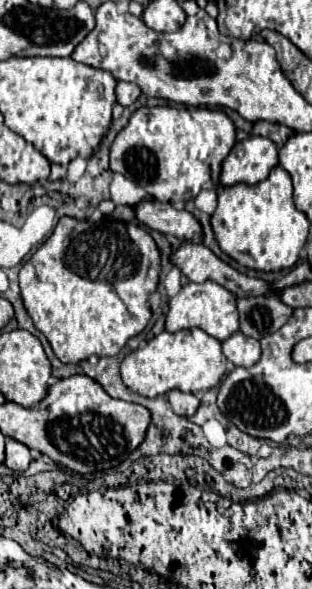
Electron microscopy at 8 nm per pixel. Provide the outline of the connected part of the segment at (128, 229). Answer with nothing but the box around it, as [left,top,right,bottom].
[19,217,161,363]

